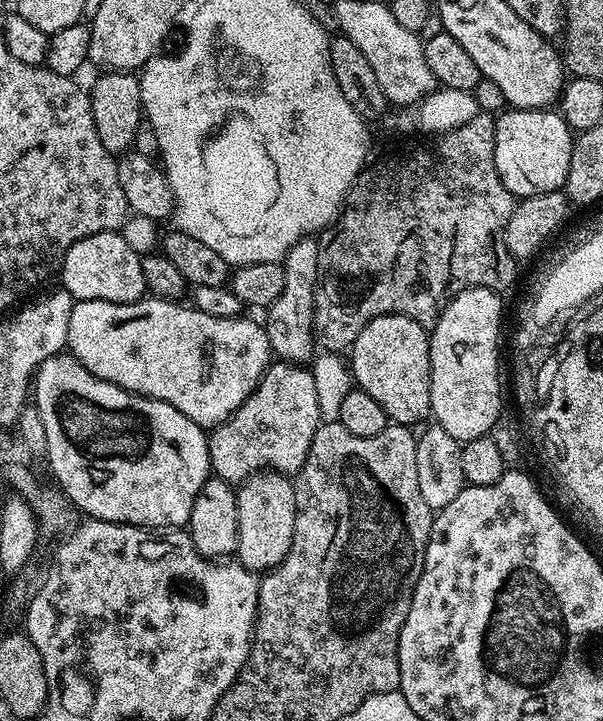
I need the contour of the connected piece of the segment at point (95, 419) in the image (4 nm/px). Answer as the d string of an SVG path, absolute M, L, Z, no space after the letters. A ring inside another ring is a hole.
M59 354L46 358L34 375L34 407L40 411L42 426L46 426L46 438L44 439L44 452L48 456L48 464L52 467L52 476L60 483L60 488L65 492L67 503L76 508L81 508L85 517L93 520L105 520L115 524L133 524L139 528L155 528L167 530L169 528L183 529L190 518L190 510L194 506L194 498L198 498L198 490L210 479L212 463L208 457L208 436L205 429L195 424L186 414L174 410L161 400L151 400L148 396L137 396L134 392L128 392L122 386L114 386L114 382L106 382L90 370L82 366L71 354Z

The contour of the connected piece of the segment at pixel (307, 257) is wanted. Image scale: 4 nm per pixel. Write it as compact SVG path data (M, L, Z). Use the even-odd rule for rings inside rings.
M312 238L302 239L284 255L282 263L286 276L286 286L282 286L282 294L278 294L276 301L266 309L268 320L263 321L273 353L281 361L301 366L307 365L313 359L318 348L318 337L314 331L314 325L316 322L316 286L320 283L321 245L319 243L315 244L314 241L315 239Z

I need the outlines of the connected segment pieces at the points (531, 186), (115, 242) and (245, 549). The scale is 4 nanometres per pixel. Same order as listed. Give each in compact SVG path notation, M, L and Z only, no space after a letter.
M512 108L499 113L495 123L495 140L490 144L490 160L503 188L515 197L523 198L559 192L567 185L574 133L559 111Z
M119 231L90 234L66 250L60 261L58 280L75 301L105 300L129 304L146 296L148 283L142 274L140 258L141 253L135 252Z
M271 470L255 472L236 488L238 506L238 542L235 555L250 572L267 573L286 558L294 538L296 490L287 475Z

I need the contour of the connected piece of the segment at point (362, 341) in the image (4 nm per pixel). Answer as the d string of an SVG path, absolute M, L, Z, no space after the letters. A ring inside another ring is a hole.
M379 316L360 331L350 349L350 367L355 387L361 388L382 410L386 410L393 424L416 426L419 420L429 419L430 402L430 332L425 325L414 322L409 316Z

